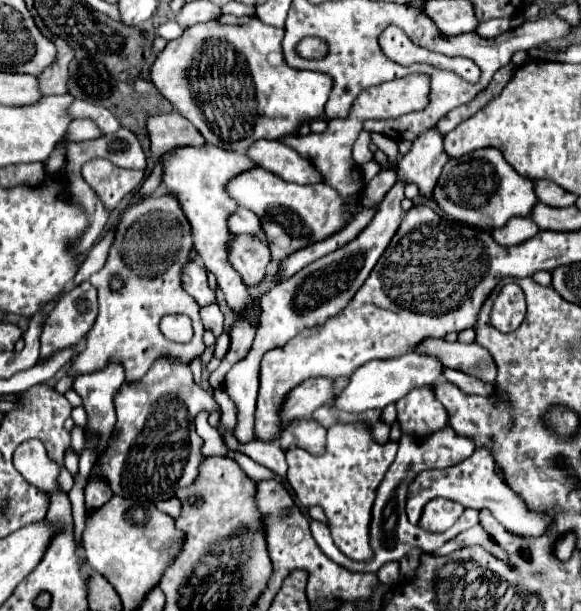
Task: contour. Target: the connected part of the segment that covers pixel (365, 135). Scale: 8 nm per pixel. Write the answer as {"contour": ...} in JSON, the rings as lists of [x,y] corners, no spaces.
{"contour":[[[362,131],[360,137],[356,139],[354,147],[352,147],[352,155],[354,155],[354,161],[358,165],[364,165],[364,163],[368,163],[372,159],[372,151],[370,151],[368,145],[370,145],[370,133]]]}

